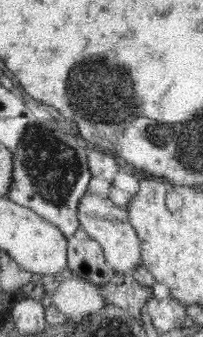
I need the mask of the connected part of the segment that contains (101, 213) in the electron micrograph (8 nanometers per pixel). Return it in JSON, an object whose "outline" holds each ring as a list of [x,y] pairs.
{"outline":[[[87,192],[77,206],[80,228],[91,235],[102,247],[109,266],[117,271],[130,272],[142,262],[141,242],[128,219],[128,209],[115,205],[110,198]]]}

